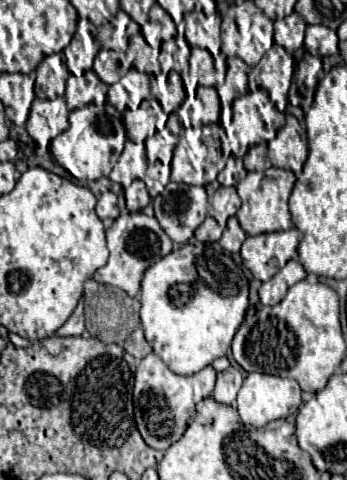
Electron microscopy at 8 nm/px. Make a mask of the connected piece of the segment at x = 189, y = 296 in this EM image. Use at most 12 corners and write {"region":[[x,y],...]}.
{"region":[[212,243],[142,277],[154,353],[194,375],[224,357],[248,279]]}

